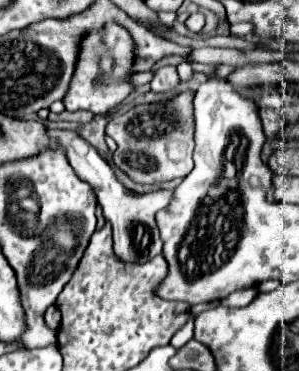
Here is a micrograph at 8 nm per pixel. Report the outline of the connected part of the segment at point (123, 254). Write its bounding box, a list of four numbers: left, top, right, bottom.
[47,130,171,264]

